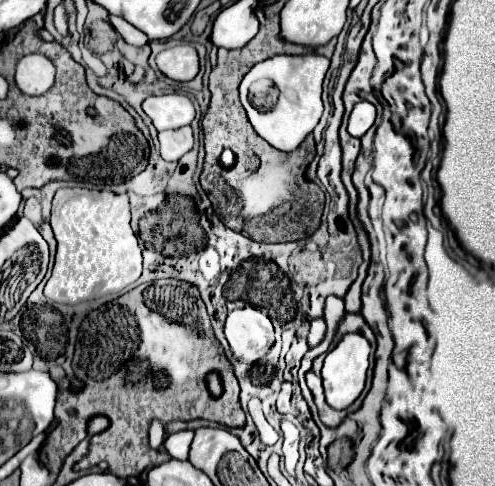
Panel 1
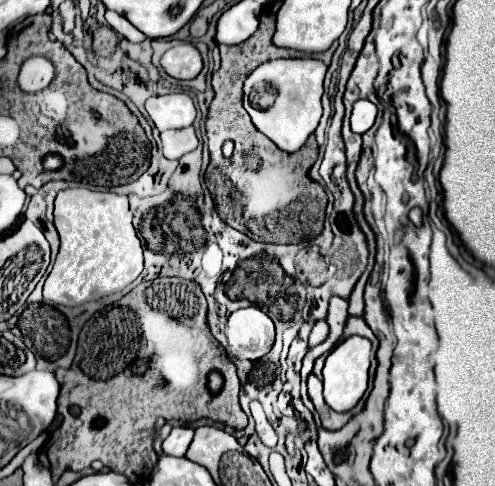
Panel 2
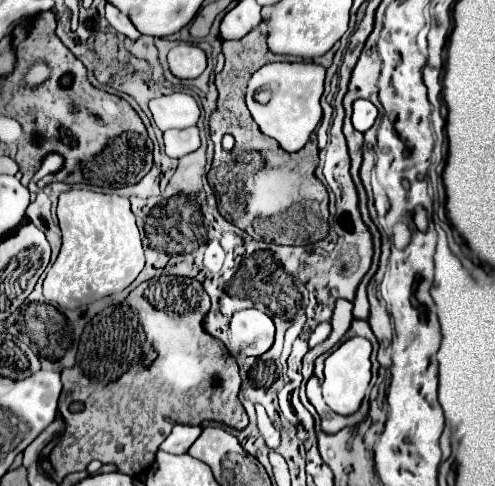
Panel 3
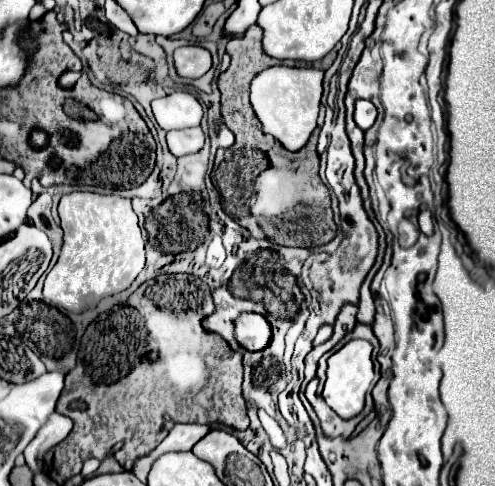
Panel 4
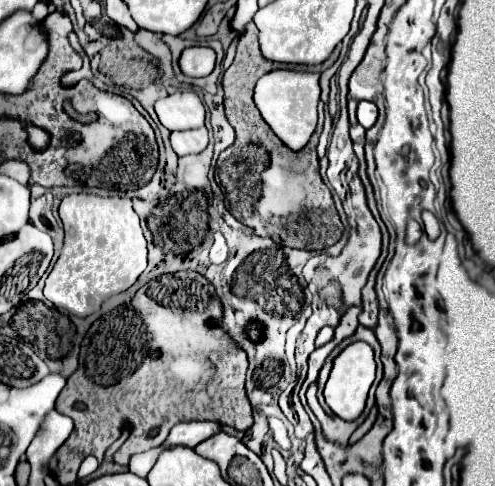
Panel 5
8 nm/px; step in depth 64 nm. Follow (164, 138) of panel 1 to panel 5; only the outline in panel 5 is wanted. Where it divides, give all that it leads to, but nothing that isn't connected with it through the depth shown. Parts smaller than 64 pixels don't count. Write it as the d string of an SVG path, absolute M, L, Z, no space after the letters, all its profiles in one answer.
M196 128L196 130L184 130L184 132L172 132L170 134L172 150L178 156L186 154L198 154L208 146L208 130Z

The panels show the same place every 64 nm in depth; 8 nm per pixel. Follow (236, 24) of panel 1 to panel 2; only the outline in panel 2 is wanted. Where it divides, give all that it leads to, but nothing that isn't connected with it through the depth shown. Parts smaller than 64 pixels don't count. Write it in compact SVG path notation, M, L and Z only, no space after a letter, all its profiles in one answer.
M240 2L228 8L216 24L216 42L218 44L242 44L258 30L260 4L258 2Z

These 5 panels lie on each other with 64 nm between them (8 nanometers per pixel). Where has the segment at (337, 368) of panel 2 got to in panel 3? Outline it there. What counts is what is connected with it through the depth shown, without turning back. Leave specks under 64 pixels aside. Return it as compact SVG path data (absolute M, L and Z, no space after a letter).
M350 338L346 340L338 350L334 350L328 358L326 358L326 368L324 368L324 400L326 404L338 412L338 414L354 414L360 408L360 402L366 394L366 388L370 384L372 378L372 362L370 362L370 354L372 354L372 344L366 338Z

